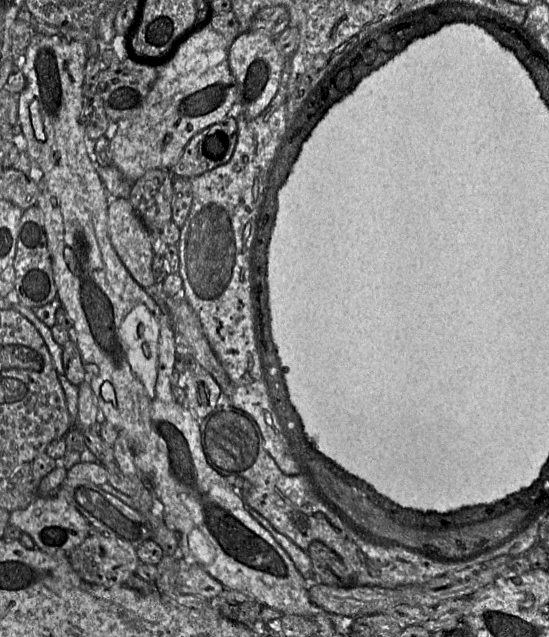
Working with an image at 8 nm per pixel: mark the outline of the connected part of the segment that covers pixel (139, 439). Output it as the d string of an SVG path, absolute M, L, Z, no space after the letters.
M35 34L22 67L26 86L17 96L18 124L26 140L26 152L38 171L37 205L43 213L57 297L73 321L83 365L91 363L99 369L97 375L85 380L90 383L105 421L126 436L138 473L162 503L164 522L178 536L185 560L209 573L225 588L242 592L263 606L284 615L312 617L323 610L309 598L310 582L303 578L271 534L251 516L240 494L213 469L202 446L200 420L174 400L171 376L176 362L176 342L170 317L162 313L133 279L111 244L108 235L111 197L87 154L82 124L82 86L87 59L87 42Z

